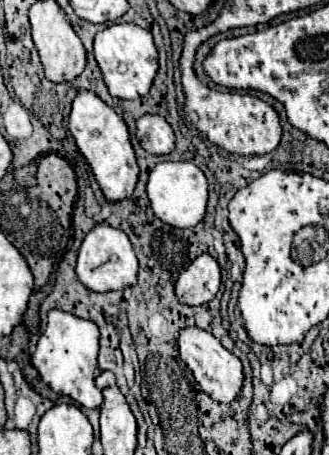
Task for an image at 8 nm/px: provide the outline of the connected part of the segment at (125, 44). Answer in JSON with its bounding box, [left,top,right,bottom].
[94,24,158,100]

